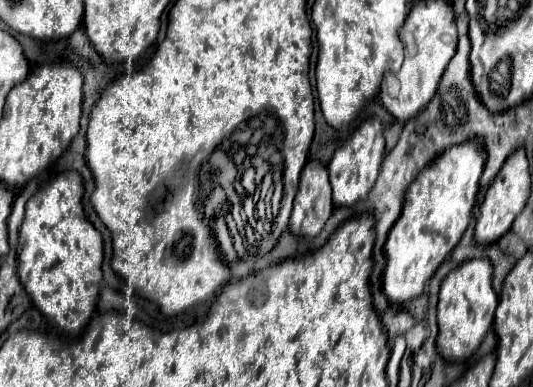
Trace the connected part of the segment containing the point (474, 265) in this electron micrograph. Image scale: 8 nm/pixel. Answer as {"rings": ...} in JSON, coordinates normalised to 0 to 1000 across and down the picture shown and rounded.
{"rings":[[[882,669],[844,700],[826,736],[822,762],[822,912],[837,933],[878,928],[904,886],[912,855],[927,829],[934,767],[923,747],[923,680],[919,669]]]}

